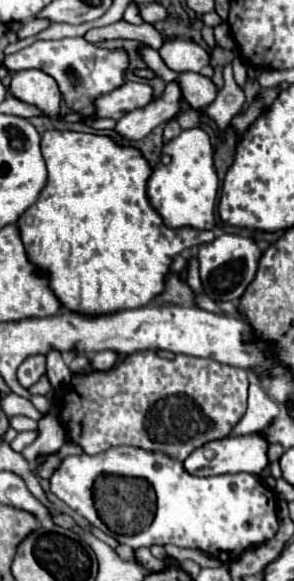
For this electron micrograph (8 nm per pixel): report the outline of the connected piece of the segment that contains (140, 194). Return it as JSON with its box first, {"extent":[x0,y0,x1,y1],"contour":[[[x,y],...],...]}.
{"extent":[19,131,215,317],"contour":[[[45,131],[41,137],[41,149],[49,179],[35,205],[19,219],[19,231],[29,261],[35,265],[39,275],[47,277],[49,289],[55,293],[63,309],[87,317],[99,317],[143,307],[163,293],[165,277],[175,255],[215,239],[213,231],[185,227],[169,229],[163,223],[145,193],[151,167],[135,147],[117,147],[105,135]]]}

